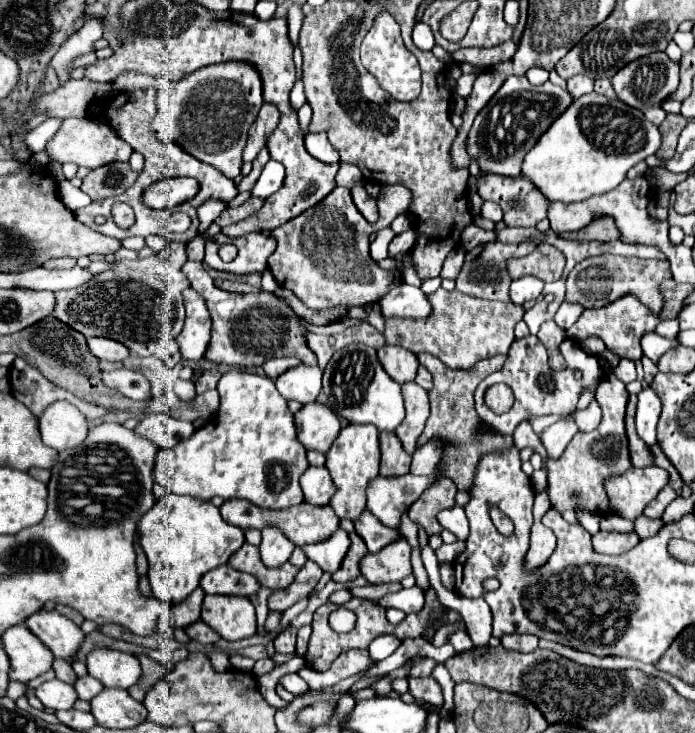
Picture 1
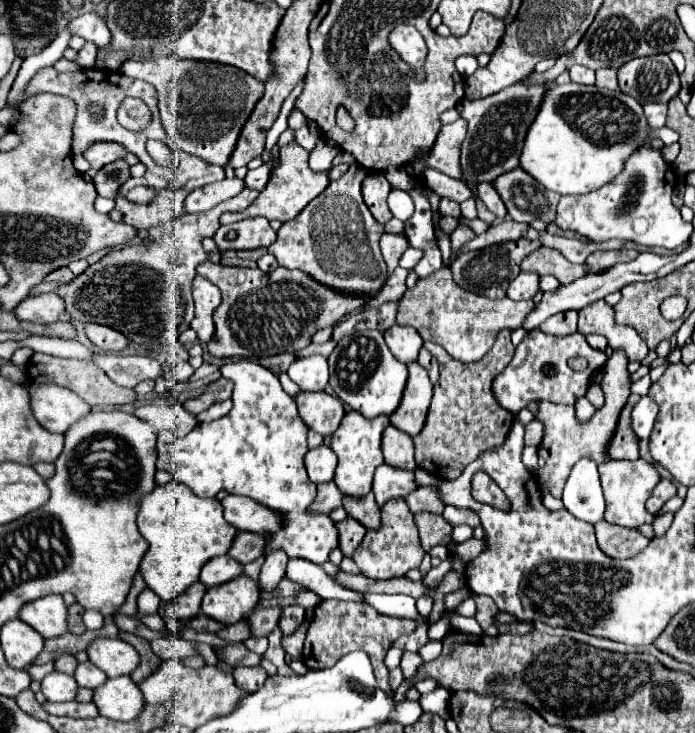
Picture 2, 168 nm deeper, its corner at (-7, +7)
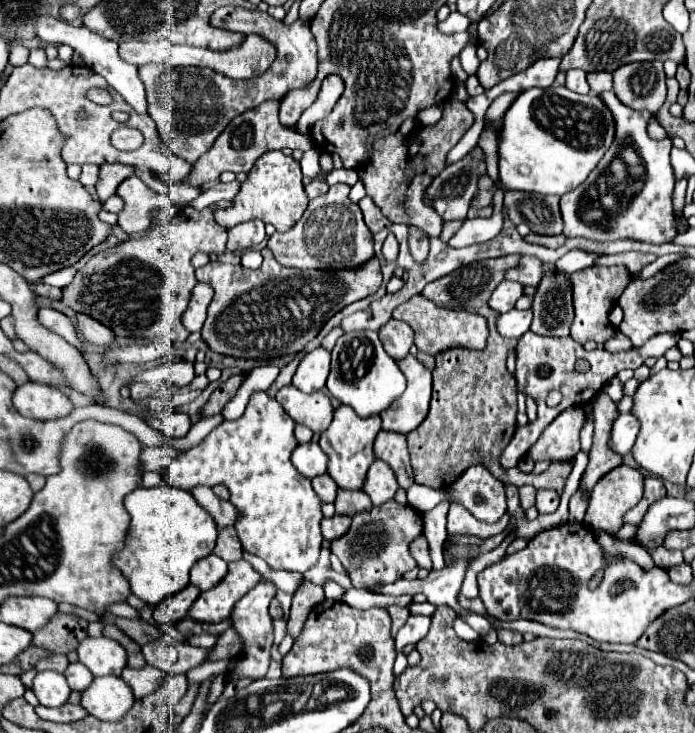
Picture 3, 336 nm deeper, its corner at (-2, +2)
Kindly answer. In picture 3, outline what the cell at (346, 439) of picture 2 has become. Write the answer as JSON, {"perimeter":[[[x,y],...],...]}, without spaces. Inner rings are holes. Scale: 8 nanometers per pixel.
{"perimeter":[[[338,406],[334,410],[334,420],[328,426],[326,432],[320,434],[320,448],[324,450],[324,454],[328,456],[328,474],[334,478],[334,482],[340,488],[348,488],[348,490],[360,490],[364,480],[366,480],[366,472],[370,468],[370,464],[376,460],[374,452],[372,452],[372,444],[376,434],[380,432],[380,416],[368,416],[368,418],[360,418],[350,406]]]}

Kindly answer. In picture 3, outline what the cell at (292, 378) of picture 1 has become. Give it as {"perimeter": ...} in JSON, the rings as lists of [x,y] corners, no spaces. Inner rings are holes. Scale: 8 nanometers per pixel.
{"perimeter":[[[318,346],[316,350],[308,352],[300,360],[298,370],[292,378],[292,384],[302,392],[322,390],[326,384],[326,378],[328,378],[328,370],[330,370],[330,352],[322,346]]]}

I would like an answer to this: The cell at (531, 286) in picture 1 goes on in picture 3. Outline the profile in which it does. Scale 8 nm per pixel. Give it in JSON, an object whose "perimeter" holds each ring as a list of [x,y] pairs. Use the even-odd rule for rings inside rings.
{"perimeter":[[[502,280],[498,284],[498,288],[492,292],[490,300],[488,300],[488,306],[498,312],[498,314],[504,314],[508,310],[514,308],[516,300],[522,296],[522,290],[524,286],[520,282],[510,282],[510,280]]]}

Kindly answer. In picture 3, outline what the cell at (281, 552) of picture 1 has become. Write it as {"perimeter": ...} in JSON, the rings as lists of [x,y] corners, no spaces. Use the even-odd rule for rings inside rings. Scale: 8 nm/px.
{"perimeter":[[[258,582],[242,600],[236,602],[234,606],[234,614],[230,614],[232,620],[232,628],[238,632],[238,636],[244,640],[242,644],[242,654],[238,656],[238,662],[232,670],[232,680],[240,680],[240,678],[250,678],[250,680],[258,680],[264,678],[270,666],[270,650],[274,644],[274,626],[272,626],[272,618],[268,614],[268,604],[276,594],[276,586],[272,582]]]}

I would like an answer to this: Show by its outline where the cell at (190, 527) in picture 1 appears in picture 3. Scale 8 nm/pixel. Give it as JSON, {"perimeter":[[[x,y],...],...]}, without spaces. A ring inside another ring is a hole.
{"perimeter":[[[174,486],[136,488],[124,498],[124,506],[132,522],[122,550],[114,556],[114,568],[124,574],[134,596],[154,606],[190,582],[192,564],[212,554],[218,526],[190,492]]]}

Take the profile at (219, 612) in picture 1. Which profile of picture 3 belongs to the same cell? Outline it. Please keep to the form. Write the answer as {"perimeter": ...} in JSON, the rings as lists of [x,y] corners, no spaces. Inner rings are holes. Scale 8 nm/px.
{"perimeter":[[[246,560],[230,562],[228,574],[222,578],[222,582],[198,596],[198,600],[190,608],[190,618],[198,622],[226,620],[232,612],[232,606],[258,582],[260,574]]]}

